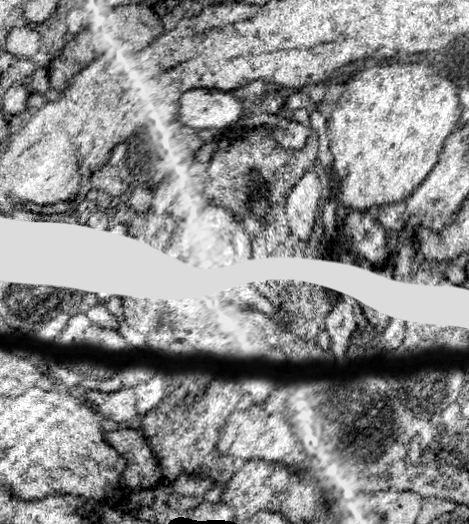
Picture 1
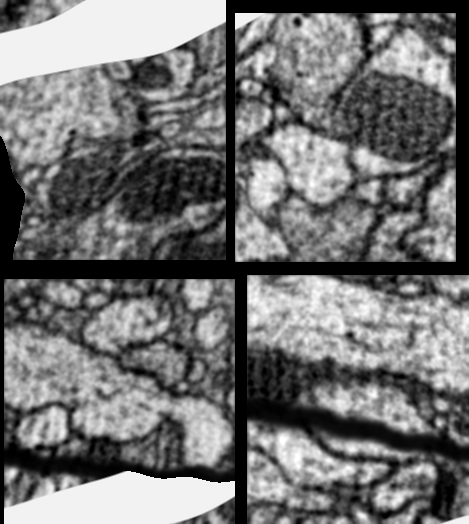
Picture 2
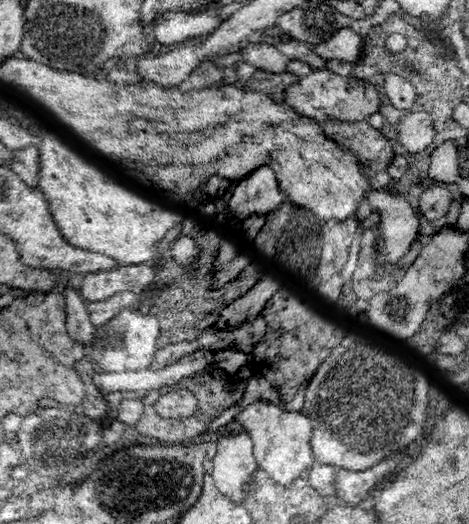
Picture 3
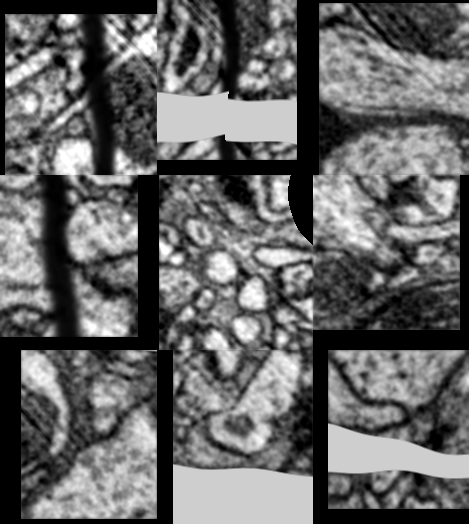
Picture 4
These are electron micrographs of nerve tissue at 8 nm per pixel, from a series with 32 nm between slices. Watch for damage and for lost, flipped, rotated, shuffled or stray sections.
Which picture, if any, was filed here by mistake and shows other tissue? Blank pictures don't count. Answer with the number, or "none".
none

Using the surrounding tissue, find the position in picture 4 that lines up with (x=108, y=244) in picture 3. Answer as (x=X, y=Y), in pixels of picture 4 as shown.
(x=394, y=391)

